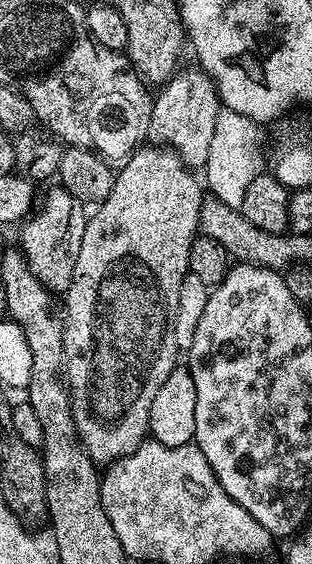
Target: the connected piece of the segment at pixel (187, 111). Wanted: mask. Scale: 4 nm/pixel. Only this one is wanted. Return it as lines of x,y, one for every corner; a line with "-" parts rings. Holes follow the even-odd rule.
201,68
182,70
170,75
162,90
153,99
154,111
150,117
149,137
155,143
176,150
191,168
205,167
208,160
208,148
215,131
217,116
220,111
218,90
214,81
-
182,70
182,71
181,71

